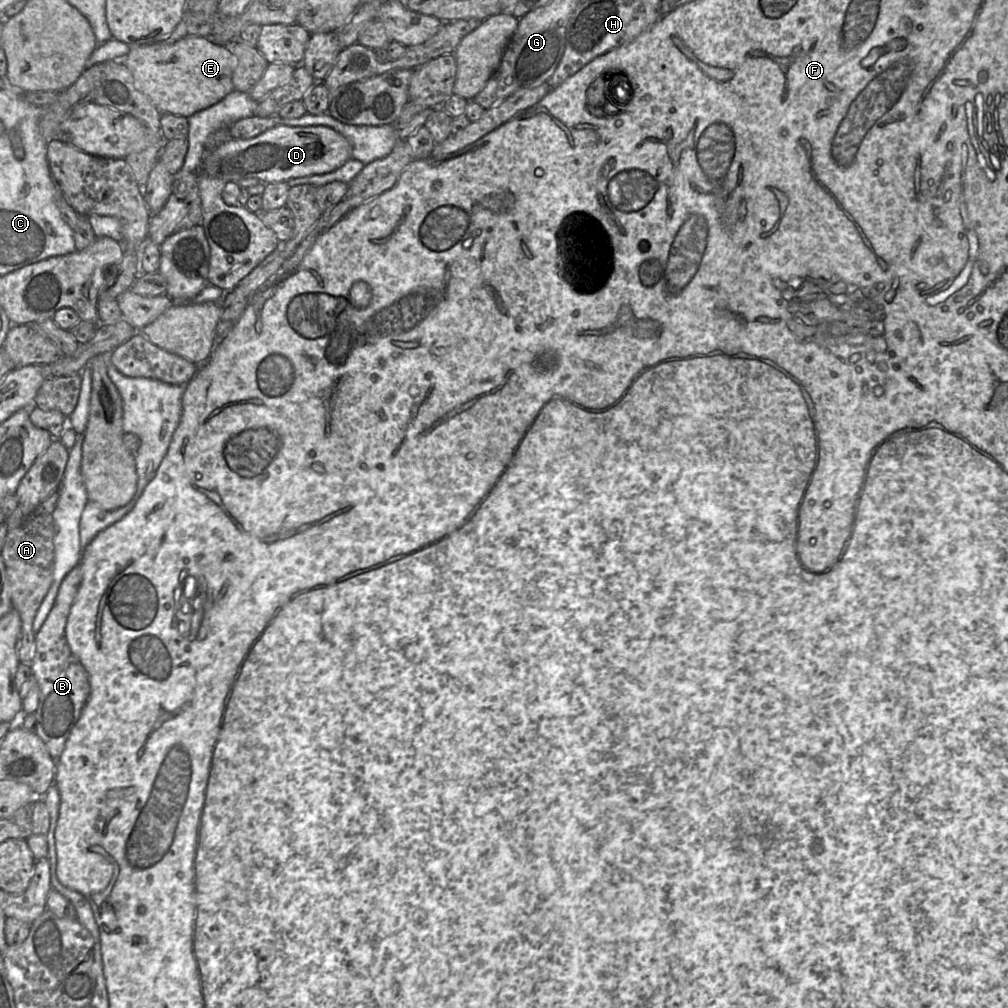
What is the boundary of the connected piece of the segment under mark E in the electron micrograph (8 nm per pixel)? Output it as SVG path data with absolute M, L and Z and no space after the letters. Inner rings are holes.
M189 36L172 44L149 43L130 46L123 63L133 75L135 85L161 112L176 116L190 117L198 111L211 107L234 90L232 75L236 68L236 58L231 45L220 45L210 37Z

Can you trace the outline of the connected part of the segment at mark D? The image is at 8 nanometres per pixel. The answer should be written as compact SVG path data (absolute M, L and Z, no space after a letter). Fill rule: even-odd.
M283 126L273 128L250 139L232 138L205 151L200 170L225 182L256 178L261 183L276 183L311 175L329 173L352 157L352 146L340 133L325 126Z

